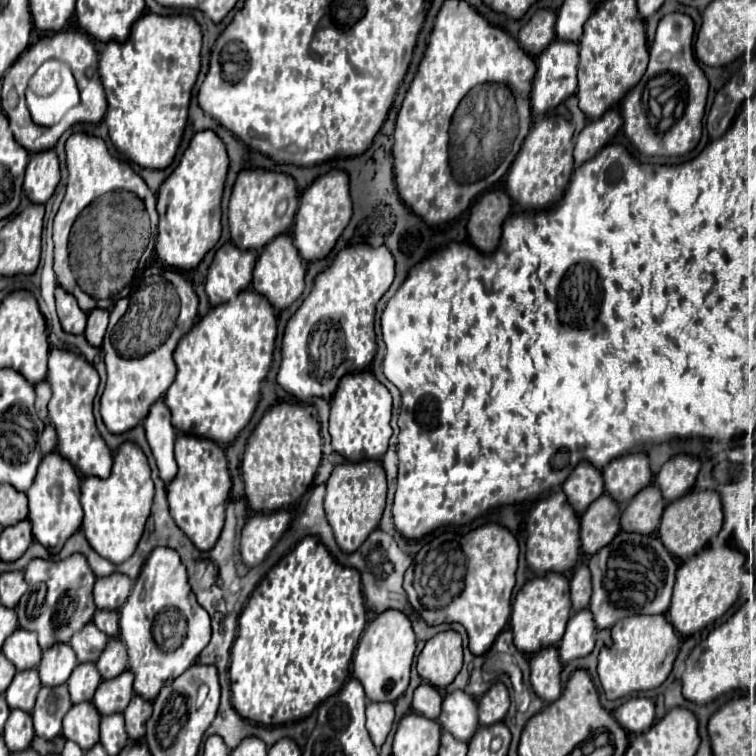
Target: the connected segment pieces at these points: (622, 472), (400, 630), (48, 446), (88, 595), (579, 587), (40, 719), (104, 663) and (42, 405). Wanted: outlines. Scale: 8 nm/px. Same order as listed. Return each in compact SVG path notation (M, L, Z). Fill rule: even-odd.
M632 453L610 461L602 469L604 491L620 505L632 501L632 497L650 485L652 471L648 467L648 457L642 453Z
M384 611L364 629L352 661L358 679L370 701L396 701L408 687L410 667L416 651L416 637L410 619L402 611Z
M50 423L46 425L44 433L40 435L40 447L42 447L42 455L48 455L48 453L52 453L56 449L56 431L54 431L54 427Z
M72 555L64 561L44 561L32 559L24 571L28 591L22 595L20 603L16 605L18 623L26 631L34 631L38 635L38 645L42 649L52 647L54 643L68 643L76 631L88 625L96 613L92 587L94 587L94 573L82 555ZM42 583L46 585L46 595L42 601Z
M586 565L576 567L574 577L570 581L570 591L572 591L572 611L578 613L586 609L592 597L592 579L590 579L590 569Z
M66 685L42 687L32 713L36 735L48 741L58 737L62 733L62 717L68 713L70 707L72 707L72 701Z
M110 639L106 651L102 651L98 663L96 663L102 679L114 679L122 671L128 669L128 653L126 645L120 639Z
M46 381L38 383L38 385L36 385L36 413L38 413L38 417L40 417L42 421L48 421L46 405L48 405L50 399L52 399L52 389L50 389L50 385L48 385Z

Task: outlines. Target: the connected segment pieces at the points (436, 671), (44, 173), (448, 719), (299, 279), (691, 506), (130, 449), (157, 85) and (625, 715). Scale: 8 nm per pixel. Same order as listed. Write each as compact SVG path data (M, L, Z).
M448 629L426 641L418 655L418 675L436 689L448 687L462 669L462 639Z
M54 151L32 155L26 167L24 193L32 203L46 203L60 183L60 165Z
M464 691L446 695L438 721L442 729L452 733L456 739L470 741L478 729L478 707L474 697Z
M278 235L274 241L270 241L264 251L260 253L256 267L254 267L254 279L252 279L252 287L264 295L274 309L286 309L290 307L304 291L304 275L306 275L306 267L298 255L298 249L294 247L290 235Z
M694 489L690 491L690 495L684 495L682 499L676 499L666 507L658 529L658 537L674 557L688 559L688 557L694 557L700 549L704 549L710 537L714 537L722 529L722 519L724 515L722 515L720 495L716 491Z
M124 443L114 457L112 475L108 479L86 477L82 481L82 533L86 535L90 547L114 565L120 565L130 559L144 533L144 525L152 507L152 497L154 485L150 479L146 455L134 443Z
M146 13L130 29L130 37L124 43L108 43L100 55L100 77L106 89L108 113L106 125L114 147L128 159L146 169L166 169L182 141L182 133L188 117L190 91L200 71L200 25L190 17L160 17Z
M634 697L620 705L614 711L616 721L628 731L628 733L644 733L654 723L654 703L646 697Z

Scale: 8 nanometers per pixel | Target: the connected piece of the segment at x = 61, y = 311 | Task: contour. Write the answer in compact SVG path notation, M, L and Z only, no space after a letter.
M56 287L56 309L62 323L62 329L72 335L82 335L86 327L86 313L78 307L74 295L62 291L62 287Z

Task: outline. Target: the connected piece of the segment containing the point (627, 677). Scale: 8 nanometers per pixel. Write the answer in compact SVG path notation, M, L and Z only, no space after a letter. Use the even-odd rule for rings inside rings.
M632 615L618 621L612 627L612 643L604 645L598 657L598 675L606 697L616 701L634 691L660 687L674 667L680 643L680 635L664 615Z

